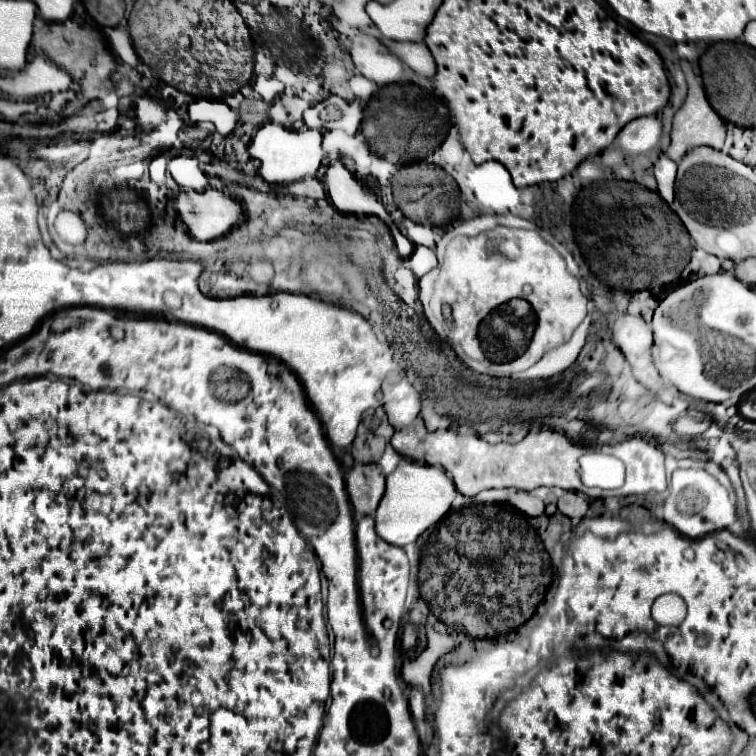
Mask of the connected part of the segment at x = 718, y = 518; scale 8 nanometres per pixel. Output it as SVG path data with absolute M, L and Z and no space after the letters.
M678 469L670 481L670 495L664 503L662 519L690 539L700 539L708 533L728 529L736 521L736 505L728 491L704 469Z

